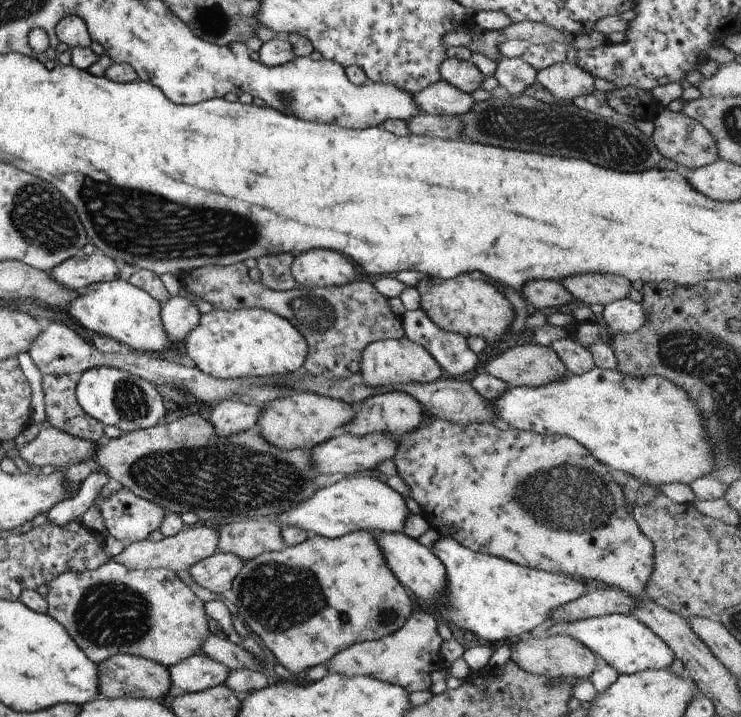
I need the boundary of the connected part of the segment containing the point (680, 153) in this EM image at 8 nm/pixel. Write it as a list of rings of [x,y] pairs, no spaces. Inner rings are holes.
[[[662,106],[652,115],[652,120],[655,129],[651,137],[658,152],[677,162],[680,170],[694,171],[697,168],[712,164],[720,158],[715,136],[712,136],[712,133],[699,120],[694,120],[687,114],[673,112]]]

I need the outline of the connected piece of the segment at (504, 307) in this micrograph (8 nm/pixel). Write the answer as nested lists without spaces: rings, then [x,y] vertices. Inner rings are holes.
[[[423,276],[414,287],[418,292],[418,308],[421,308],[434,324],[442,330],[463,337],[480,336],[487,344],[494,344],[502,338],[514,321],[515,309],[504,293],[484,280],[472,280],[470,276],[456,276],[444,280],[433,276]]]

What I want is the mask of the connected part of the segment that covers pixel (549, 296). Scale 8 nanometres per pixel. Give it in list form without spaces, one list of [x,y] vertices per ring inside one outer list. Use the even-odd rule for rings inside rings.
[[[540,280],[540,282],[528,284],[524,287],[524,296],[537,310],[560,308],[575,300],[565,286],[562,286],[560,282],[550,282],[550,280]]]

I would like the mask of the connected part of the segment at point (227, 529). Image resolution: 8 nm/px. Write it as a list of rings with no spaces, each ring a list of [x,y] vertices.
[[[274,517],[247,519],[216,529],[220,535],[218,552],[232,553],[245,562],[262,553],[286,548],[281,524]]]

